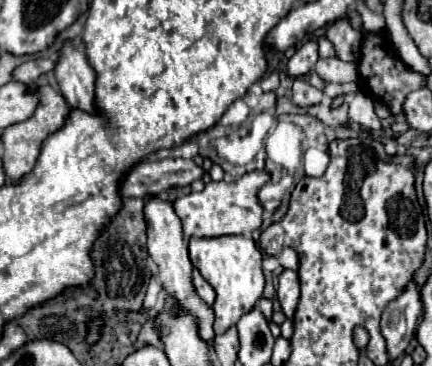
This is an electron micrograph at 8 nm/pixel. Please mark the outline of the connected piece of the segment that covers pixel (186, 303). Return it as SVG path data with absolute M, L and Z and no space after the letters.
M153 196L145 200L145 222L147 222L147 250L151 254L151 258L155 260L155 264L159 266L159 276L163 282L165 292L187 312L191 312L197 322L199 322L199 334L205 342L213 340L213 310L195 294L193 284L191 284L191 260L189 260L189 252L187 252L187 244L183 240L183 232L181 232L181 220L179 216L173 212L173 204L165 198Z

